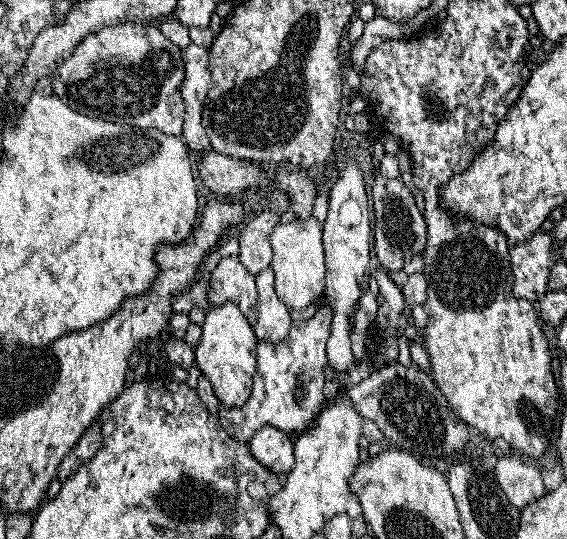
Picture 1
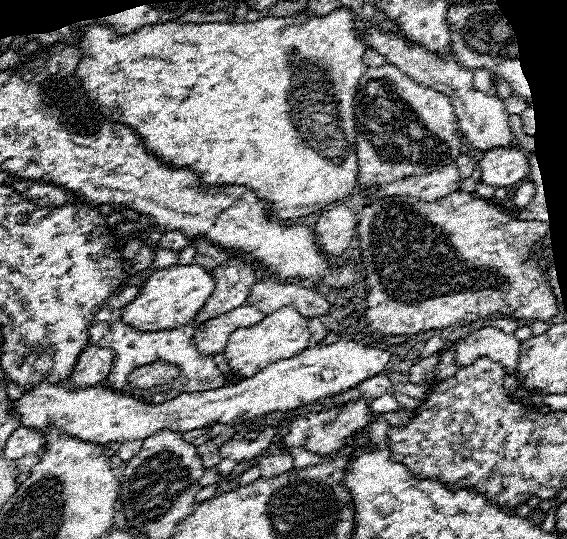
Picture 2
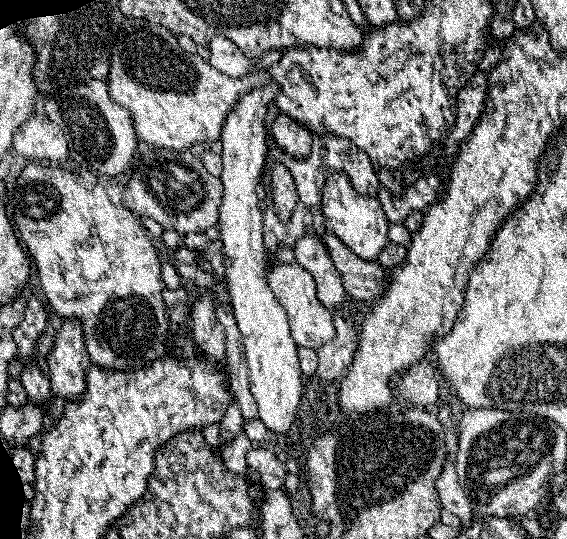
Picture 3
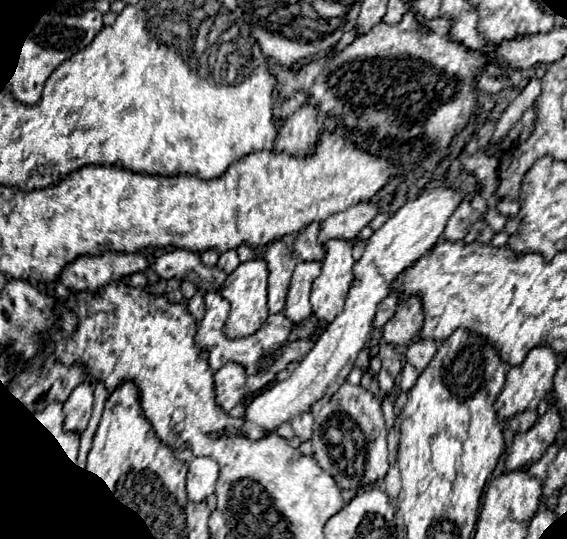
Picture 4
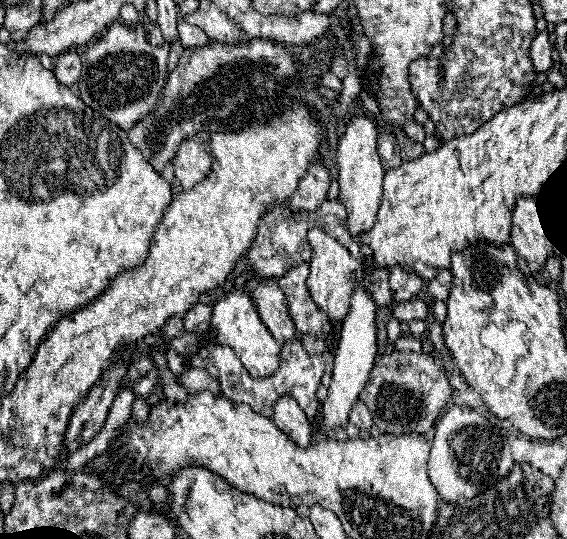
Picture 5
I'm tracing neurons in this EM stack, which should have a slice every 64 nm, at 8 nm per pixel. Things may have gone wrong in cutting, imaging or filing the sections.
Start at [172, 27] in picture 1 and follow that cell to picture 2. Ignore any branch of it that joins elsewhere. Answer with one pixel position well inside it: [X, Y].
[465, 167]

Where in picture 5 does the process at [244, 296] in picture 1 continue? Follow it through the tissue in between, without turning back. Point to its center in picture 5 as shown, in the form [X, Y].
[272, 303]

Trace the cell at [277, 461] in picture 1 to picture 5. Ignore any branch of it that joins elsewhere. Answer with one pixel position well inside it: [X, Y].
[289, 418]

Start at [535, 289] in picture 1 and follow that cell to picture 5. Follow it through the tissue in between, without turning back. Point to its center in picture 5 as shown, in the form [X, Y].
[534, 230]

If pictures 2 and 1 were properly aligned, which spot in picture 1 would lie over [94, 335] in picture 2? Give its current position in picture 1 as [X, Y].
[244, 434]

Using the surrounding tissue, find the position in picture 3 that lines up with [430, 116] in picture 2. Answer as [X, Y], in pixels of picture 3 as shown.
[514, 489]

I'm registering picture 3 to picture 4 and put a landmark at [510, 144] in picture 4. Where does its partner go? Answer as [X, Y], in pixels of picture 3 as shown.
[273, 503]

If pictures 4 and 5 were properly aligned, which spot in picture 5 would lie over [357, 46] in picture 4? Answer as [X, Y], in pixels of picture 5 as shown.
[183, 77]

